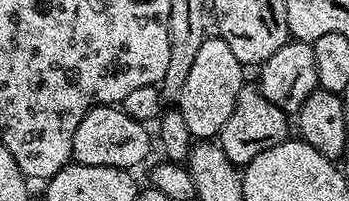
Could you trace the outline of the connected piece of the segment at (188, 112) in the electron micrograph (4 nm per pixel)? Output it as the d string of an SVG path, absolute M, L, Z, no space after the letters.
M207 35L194 58L193 67L185 78L184 89L180 91L177 108L185 124L189 127L192 138L215 139L225 127L229 115L233 115L233 107L237 103L237 95L245 84L245 66L233 55L229 43L218 35Z

